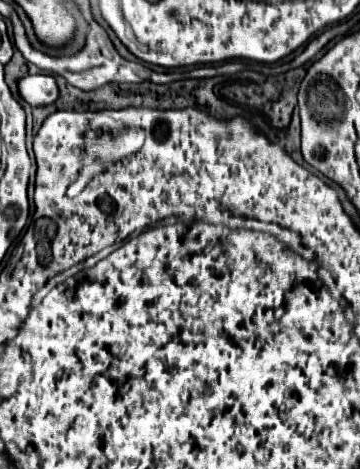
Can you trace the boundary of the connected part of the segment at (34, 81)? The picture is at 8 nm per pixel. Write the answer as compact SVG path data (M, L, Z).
M37 74L19 80L19 94L29 106L49 106L59 98L59 88L53 76Z

